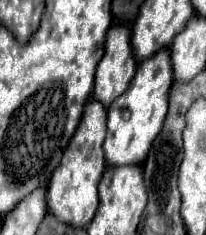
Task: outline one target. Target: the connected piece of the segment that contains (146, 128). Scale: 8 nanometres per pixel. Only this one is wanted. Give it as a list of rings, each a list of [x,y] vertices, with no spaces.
[[[168,49],[158,51],[156,55],[152,55],[152,59],[144,59],[138,65],[138,71],[132,79],[132,83],[128,85],[128,91],[124,91],[124,95],[120,95],[120,99],[116,99],[116,103],[112,103],[112,107],[108,107],[108,131],[106,131],[106,139],[104,139],[104,157],[108,165],[140,165],[144,163],[152,141],[156,139],[156,135],[162,129],[166,111],[168,111],[168,93],[172,89],[172,63],[168,63]]]

